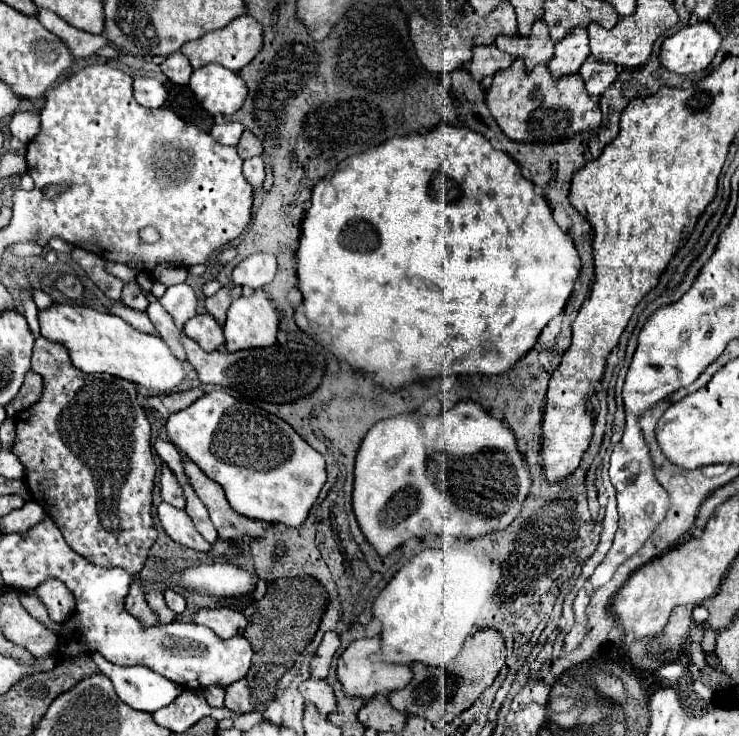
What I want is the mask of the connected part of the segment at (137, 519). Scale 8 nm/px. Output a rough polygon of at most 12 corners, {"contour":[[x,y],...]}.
{"contour":[[39,337],[11,453],[73,551],[139,573],[157,467],[135,385]]}

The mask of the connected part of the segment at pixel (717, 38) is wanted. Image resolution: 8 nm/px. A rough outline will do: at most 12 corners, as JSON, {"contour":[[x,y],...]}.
{"contour":[[711,23],[663,41],[659,61],[677,75],[705,71],[721,45]]}

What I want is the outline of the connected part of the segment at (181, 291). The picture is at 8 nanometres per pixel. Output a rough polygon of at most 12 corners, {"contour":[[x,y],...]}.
{"contour":[[187,283],[171,285],[159,303],[177,329],[195,315],[197,297]]}

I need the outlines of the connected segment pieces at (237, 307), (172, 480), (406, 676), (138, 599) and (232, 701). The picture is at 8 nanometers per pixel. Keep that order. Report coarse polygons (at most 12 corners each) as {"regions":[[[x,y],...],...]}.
{"regions":[[[257,289],[223,327],[229,353],[275,345],[279,317]],[[161,471],[161,497],[177,509],[187,503],[177,477]],[[357,639],[339,657],[349,697],[387,695],[409,685],[403,665],[371,661],[381,639]],[[135,577],[125,609],[145,627],[159,619],[147,605],[141,581]],[[245,679],[227,687],[225,709],[249,713],[255,709]]]}

